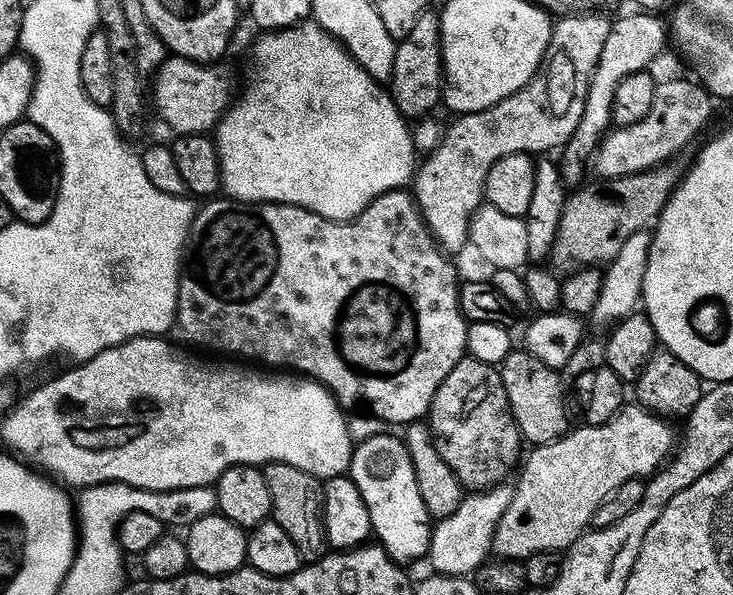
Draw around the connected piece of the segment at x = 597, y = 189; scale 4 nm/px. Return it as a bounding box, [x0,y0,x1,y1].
[550,162,682,274]

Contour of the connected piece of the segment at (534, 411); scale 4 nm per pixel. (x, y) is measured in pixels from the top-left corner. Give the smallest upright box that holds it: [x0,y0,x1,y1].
[498,350,569,445]

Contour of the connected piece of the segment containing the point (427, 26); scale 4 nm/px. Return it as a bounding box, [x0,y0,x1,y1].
[388,10,443,120]

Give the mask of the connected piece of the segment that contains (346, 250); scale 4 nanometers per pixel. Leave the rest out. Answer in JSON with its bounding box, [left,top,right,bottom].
[175,190,469,426]

